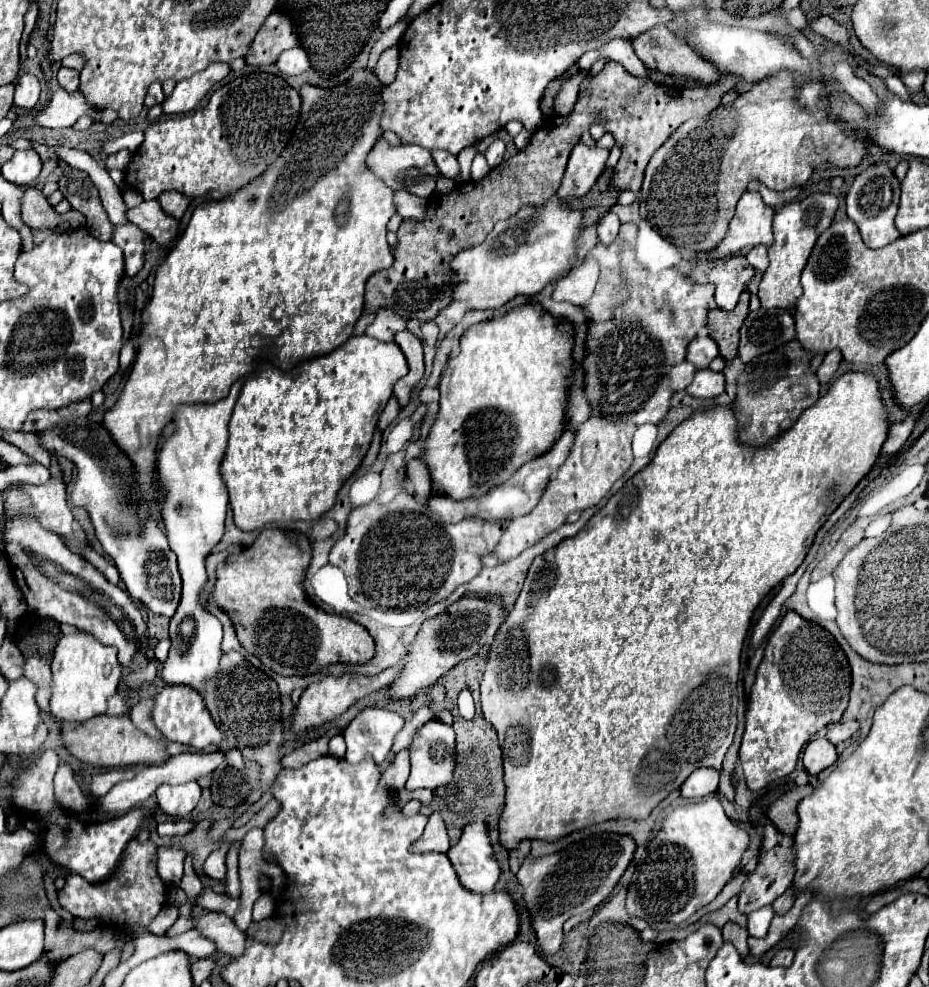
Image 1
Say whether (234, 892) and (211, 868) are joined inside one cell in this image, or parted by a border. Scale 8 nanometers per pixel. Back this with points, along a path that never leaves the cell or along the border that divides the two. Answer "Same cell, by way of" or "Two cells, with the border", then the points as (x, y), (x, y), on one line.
Two cells, with the border (224, 883), (227, 874), (226, 859), (228, 852), (230, 851), (230, 847), (232, 847), (232, 843)

